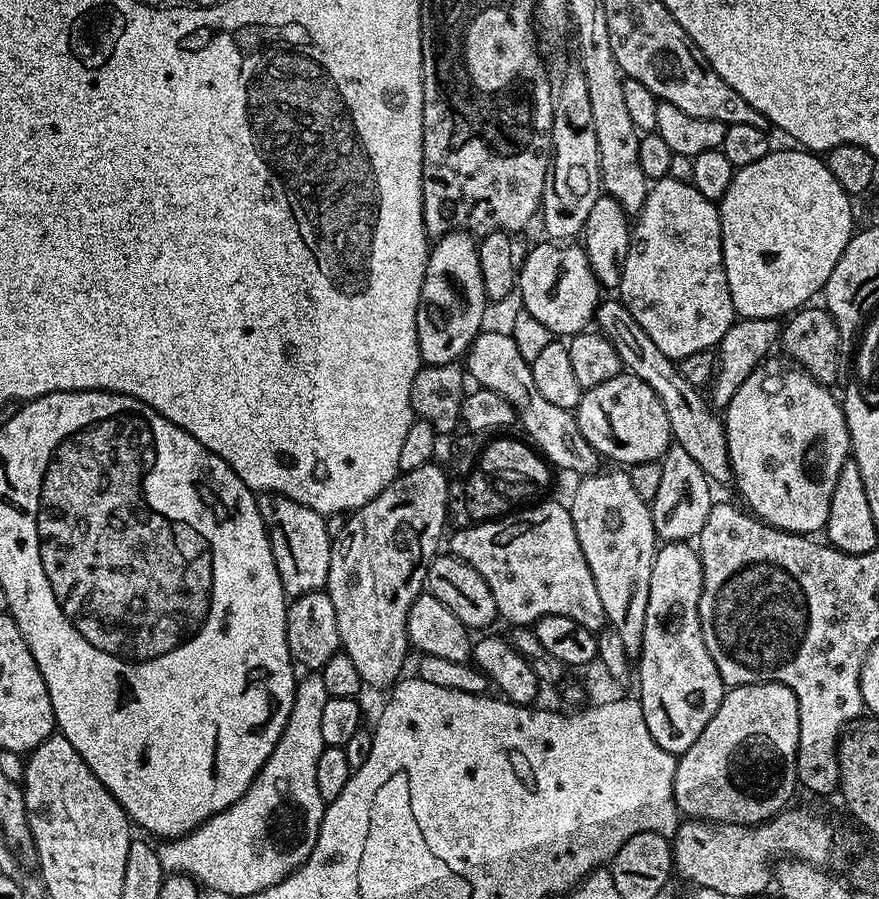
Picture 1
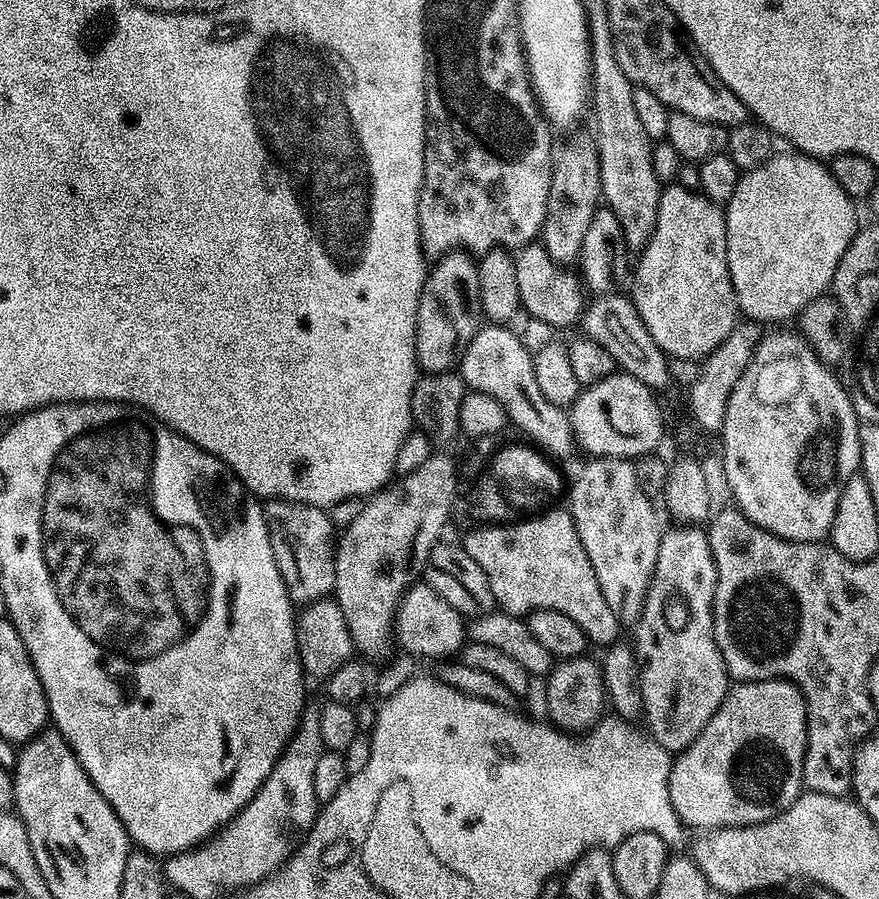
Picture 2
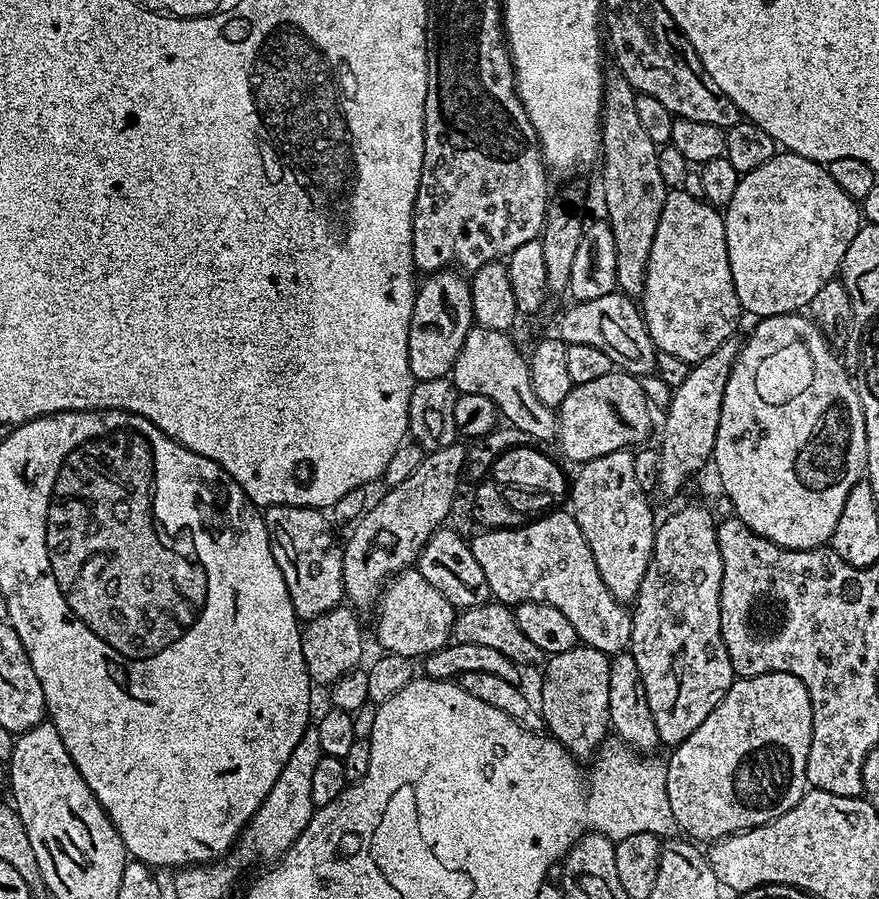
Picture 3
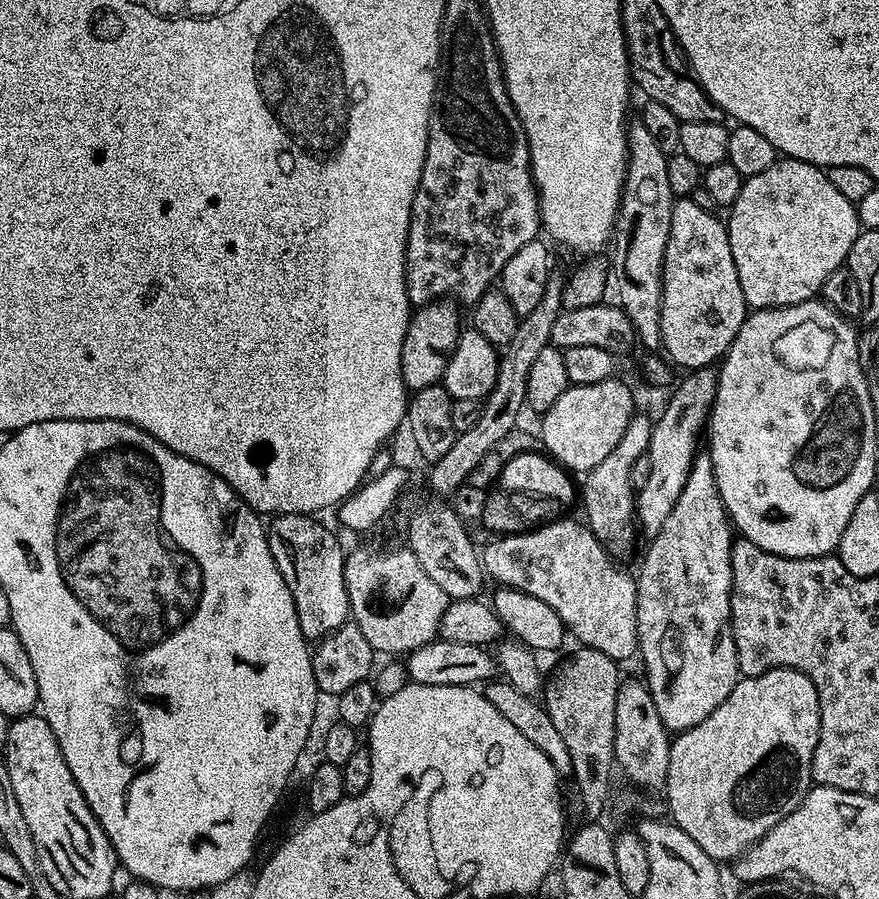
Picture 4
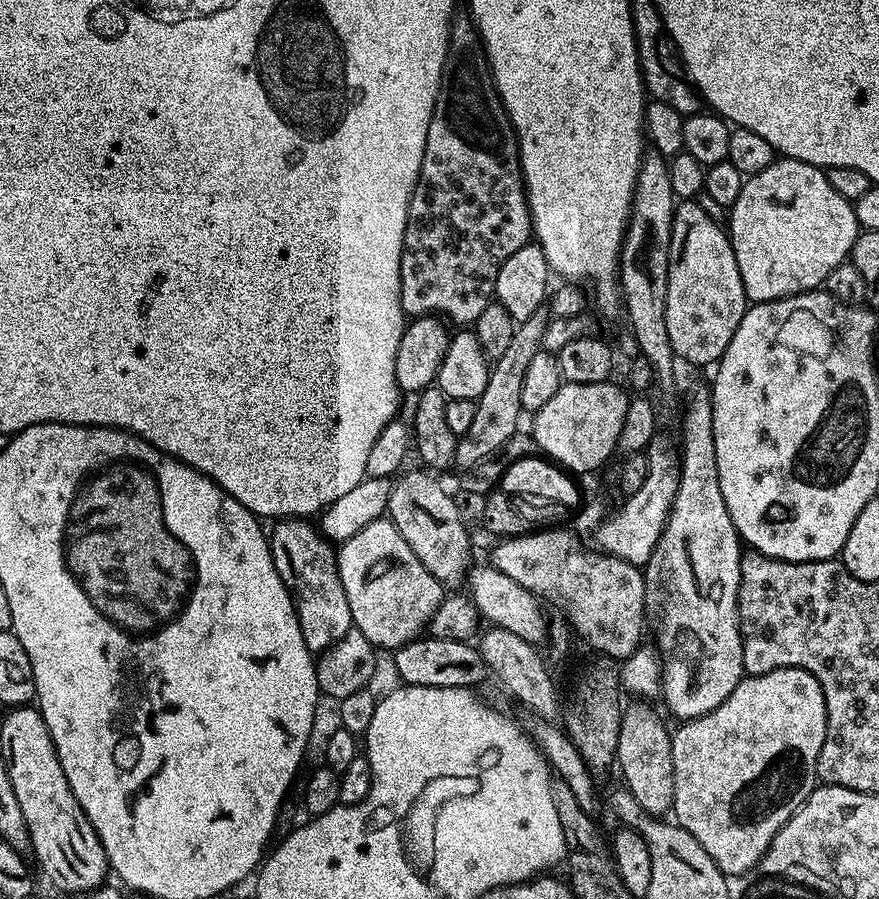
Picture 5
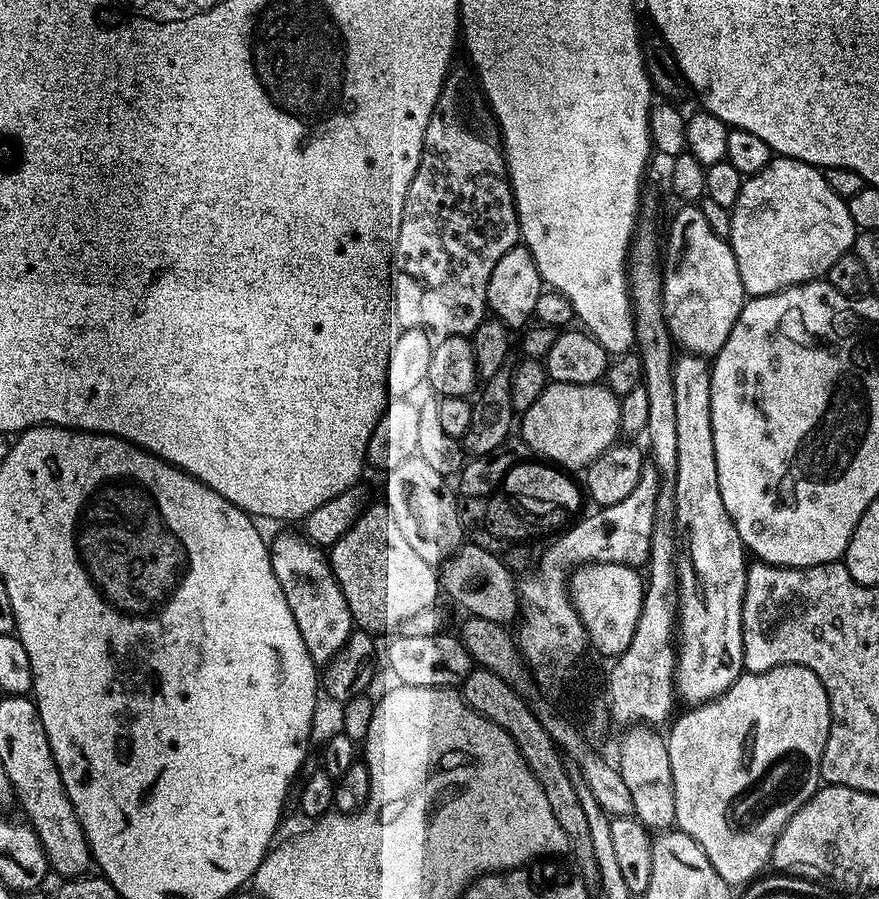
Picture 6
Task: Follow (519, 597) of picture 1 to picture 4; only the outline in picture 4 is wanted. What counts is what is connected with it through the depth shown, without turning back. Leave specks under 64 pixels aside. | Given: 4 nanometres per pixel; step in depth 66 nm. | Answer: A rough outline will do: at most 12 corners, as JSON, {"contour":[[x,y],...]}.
{"contour":[[579,519],[489,539],[498,585],[637,655],[636,582]]}

